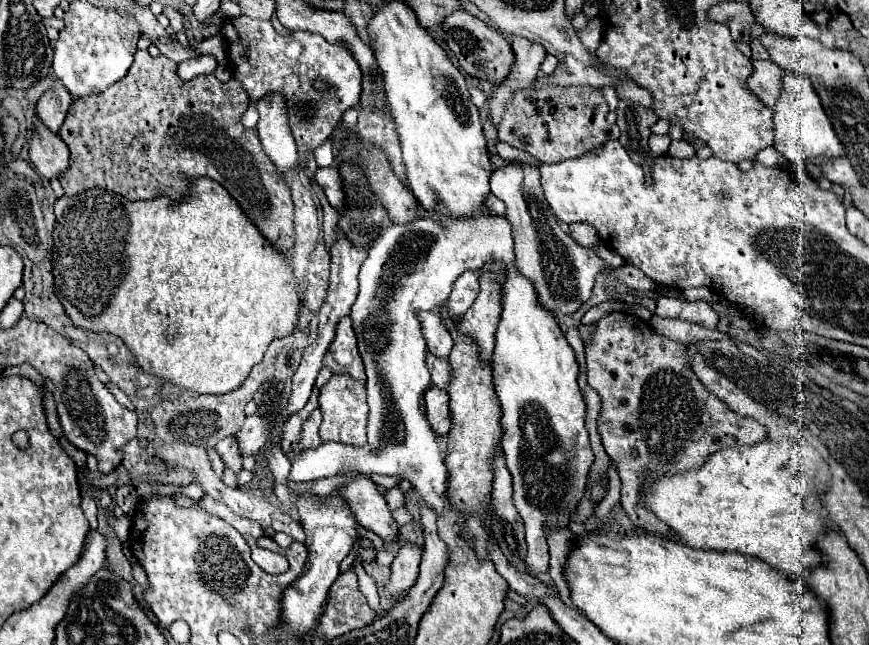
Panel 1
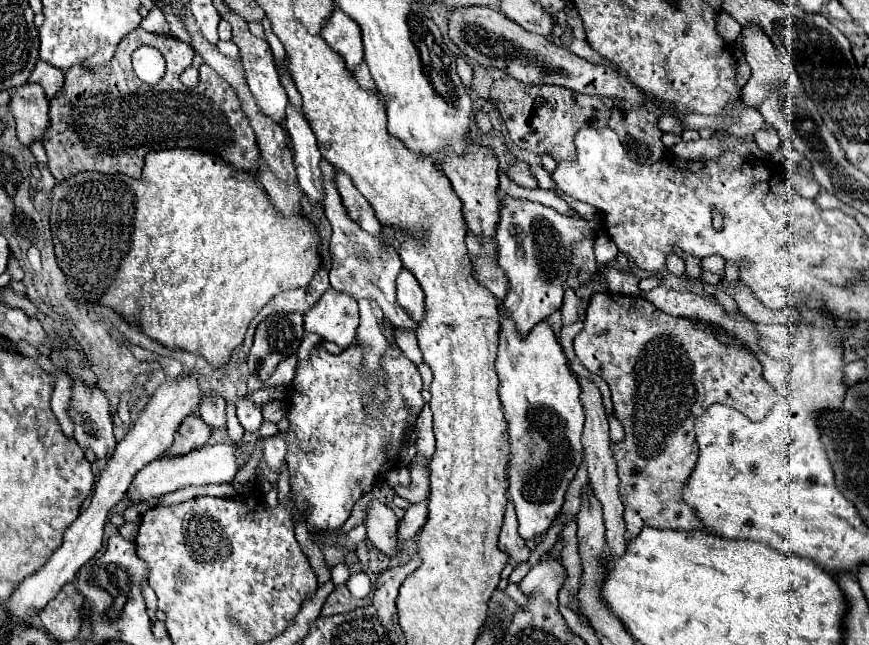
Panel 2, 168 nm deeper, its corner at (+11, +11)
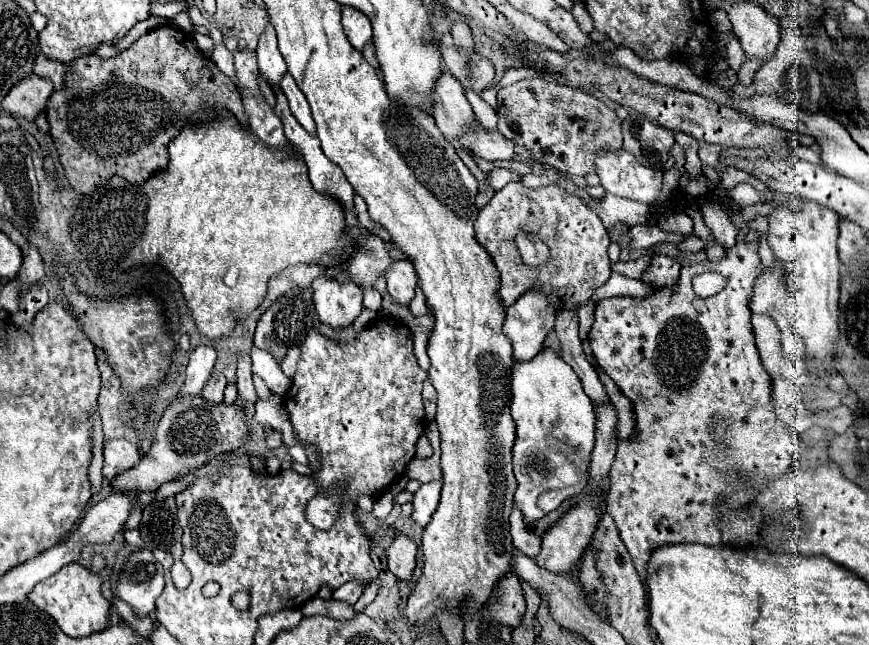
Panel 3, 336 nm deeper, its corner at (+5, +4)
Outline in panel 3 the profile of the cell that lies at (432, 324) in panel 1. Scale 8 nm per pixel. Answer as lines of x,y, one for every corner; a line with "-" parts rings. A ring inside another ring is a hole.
397,260
387,270
387,292
395,306
409,306
417,288
417,274
409,260

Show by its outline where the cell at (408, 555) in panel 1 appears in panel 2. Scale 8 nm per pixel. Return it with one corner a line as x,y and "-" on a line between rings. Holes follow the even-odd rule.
427,499
409,505
409,509
405,511
403,521
399,523
399,545
403,545
407,539
415,537
415,533
425,525
427,521

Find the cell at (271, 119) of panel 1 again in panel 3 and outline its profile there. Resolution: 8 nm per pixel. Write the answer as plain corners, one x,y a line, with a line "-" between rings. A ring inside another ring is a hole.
267,24
265,32
259,38
257,62
259,62
261,78
265,78
265,82
271,88
277,88
283,80
283,74
287,72
287,64
277,48
277,36
275,36
275,30
271,24

